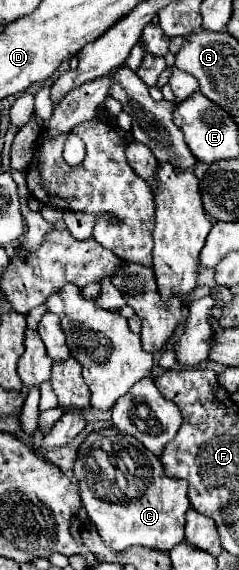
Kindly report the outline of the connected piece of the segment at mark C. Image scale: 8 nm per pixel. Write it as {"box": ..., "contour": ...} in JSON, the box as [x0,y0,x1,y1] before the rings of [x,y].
{"box":[73,428,189,554],"contour":[[[117,428],[91,432],[79,446],[73,474],[79,482],[87,516],[95,524],[105,546],[115,550],[115,554],[129,546],[169,552],[183,542],[183,522],[189,510],[187,482],[167,478],[159,458],[137,438]]]}

